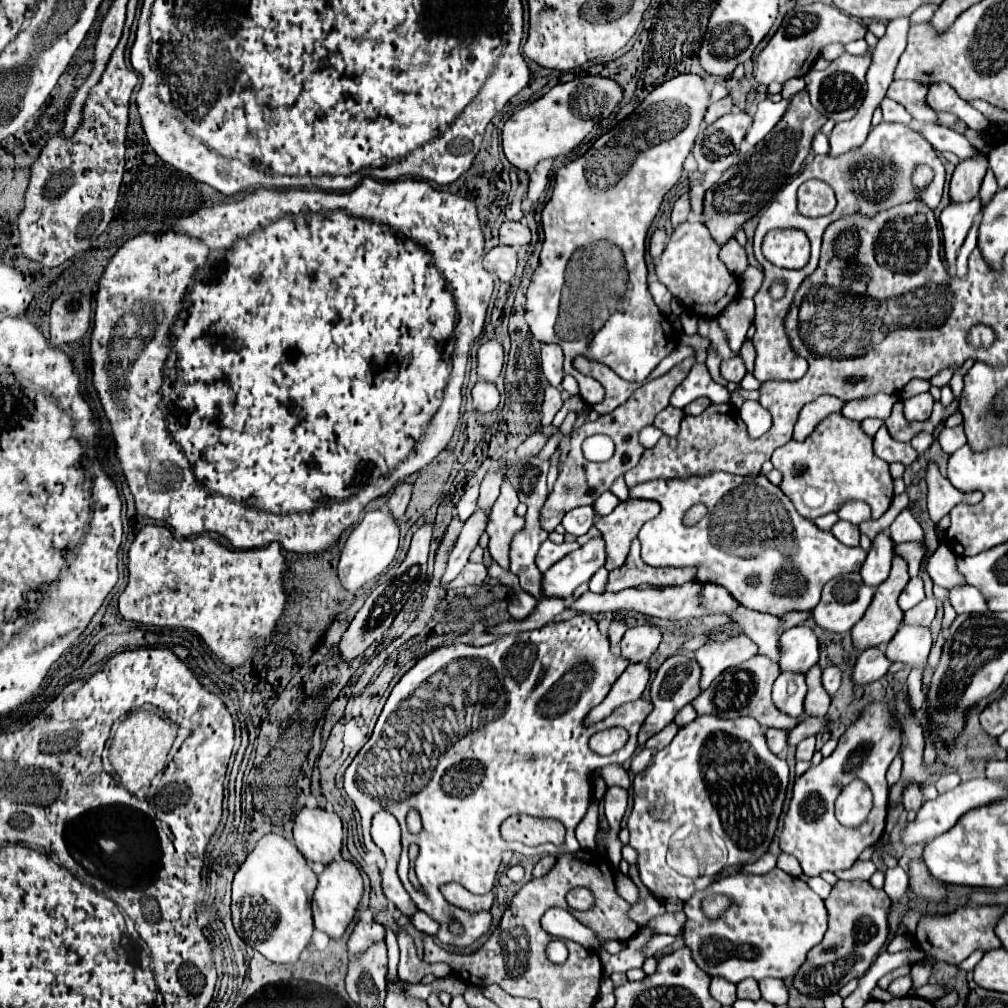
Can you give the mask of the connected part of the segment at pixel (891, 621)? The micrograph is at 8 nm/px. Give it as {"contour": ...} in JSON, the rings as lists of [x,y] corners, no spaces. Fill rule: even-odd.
{"contour":[[[894,556],[890,576],[876,588],[876,594],[874,594],[872,604],[868,606],[864,618],[852,628],[852,642],[854,642],[854,646],[860,652],[870,648],[870,646],[886,646],[890,642],[890,638],[896,634],[896,630],[902,624],[902,616],[904,616],[904,612],[898,606],[898,596],[906,588],[908,580],[910,580],[910,576],[908,576],[908,562],[904,558],[900,558],[900,556]]]}

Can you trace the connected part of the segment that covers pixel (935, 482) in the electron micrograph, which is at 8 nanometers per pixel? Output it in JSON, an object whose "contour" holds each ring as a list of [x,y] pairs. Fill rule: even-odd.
{"contour":[[[936,464],[928,466],[926,482],[928,482],[928,514],[934,522],[946,516],[956,504],[976,504],[982,500],[980,492],[972,492],[972,494],[960,492],[958,494],[952,482],[938,472]]]}

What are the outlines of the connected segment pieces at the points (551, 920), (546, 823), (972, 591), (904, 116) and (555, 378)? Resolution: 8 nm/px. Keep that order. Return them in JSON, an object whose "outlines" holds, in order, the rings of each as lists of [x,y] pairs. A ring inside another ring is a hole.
{"outlines":[[[[557,907],[549,909],[541,918],[541,926],[552,936],[573,940],[586,949],[601,947],[596,934],[578,922],[568,910]]],[[[510,816],[502,822],[500,834],[504,840],[548,840],[552,844],[564,842],[564,826],[552,818],[532,818],[532,816]],[[520,830],[520,832],[516,832]],[[520,834],[520,836],[518,836]]],[[[962,586],[958,590],[950,592],[950,604],[958,614],[964,612],[984,612],[986,600],[982,600],[982,594],[974,586]]],[[[884,98],[880,102],[880,108],[882,108],[882,114],[884,114],[884,120],[886,122],[902,122],[902,124],[908,124],[912,122],[910,114],[904,110],[902,104],[898,104],[896,100],[890,100],[890,98]]],[[[544,344],[542,346],[542,372],[552,386],[560,386],[560,382],[564,378],[562,362],[564,362],[564,354],[558,344]]]]}

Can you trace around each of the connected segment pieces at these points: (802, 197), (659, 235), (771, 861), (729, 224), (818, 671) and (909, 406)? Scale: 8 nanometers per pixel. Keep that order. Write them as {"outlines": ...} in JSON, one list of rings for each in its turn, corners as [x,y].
{"outlines":[[[[808,180],[798,188],[798,212],[808,218],[826,216],[826,204],[836,204],[834,190],[822,180]]],[[[660,228],[654,230],[654,234],[652,234],[652,238],[650,238],[650,248],[648,248],[654,260],[662,254],[662,250],[664,250],[664,240],[666,240],[666,232],[660,230]]],[[[764,854],[758,862],[746,864],[742,870],[752,872],[752,874],[766,874],[766,872],[770,872],[772,868],[776,868],[776,858],[778,858],[778,856],[774,856],[774,854]]],[[[798,92],[796,96],[792,96],[790,108],[776,124],[776,128],[758,146],[754,146],[754,150],[748,152],[744,160],[726,170],[722,178],[706,192],[702,212],[704,224],[720,246],[724,246],[746,220],[750,220],[758,214],[758,210],[768,206],[778,190],[782,190],[782,186],[788,184],[802,170],[804,160],[810,154],[812,138],[824,122],[826,118],[818,114],[818,110],[808,110],[808,92]]],[[[820,664],[812,666],[806,674],[806,684],[808,684],[808,694],[804,700],[804,710],[810,716],[824,716],[830,706],[830,696],[822,686],[822,668]]],[[[920,394],[914,398],[904,400],[904,416],[908,422],[924,422],[932,414],[932,396],[930,394]]]]}

